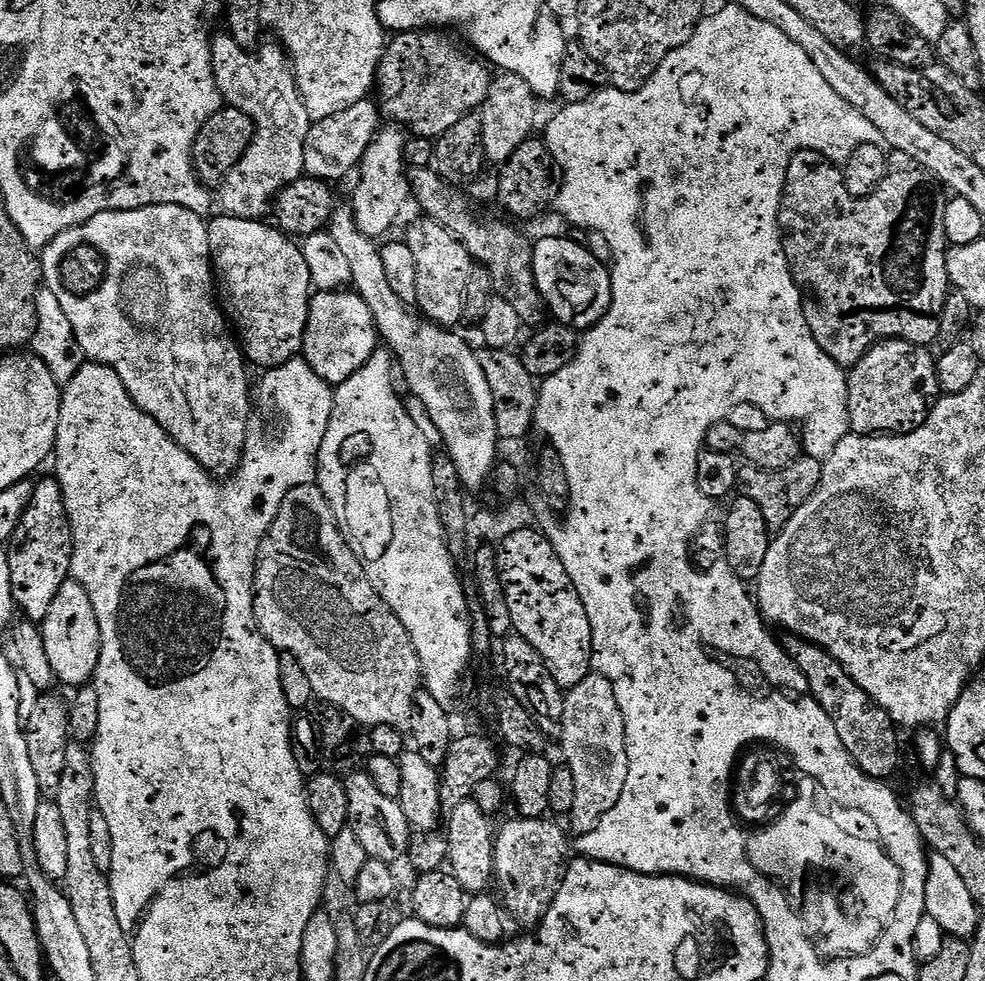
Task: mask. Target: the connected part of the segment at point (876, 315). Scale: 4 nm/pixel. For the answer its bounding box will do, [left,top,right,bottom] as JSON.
[780,152,950,366]

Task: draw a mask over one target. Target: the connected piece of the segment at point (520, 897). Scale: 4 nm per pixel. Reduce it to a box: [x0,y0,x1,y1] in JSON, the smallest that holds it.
[495,817,572,930]

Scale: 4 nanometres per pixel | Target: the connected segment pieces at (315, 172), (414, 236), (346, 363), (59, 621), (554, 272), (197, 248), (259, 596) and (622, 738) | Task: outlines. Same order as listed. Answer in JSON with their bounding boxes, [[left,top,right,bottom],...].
[[304,98,382,182],[406,218,474,330],[303,290,378,377],[42,578,100,690],[532,236,612,330],[40,204,252,478],[254,482,422,729],[558,674,628,836]]

